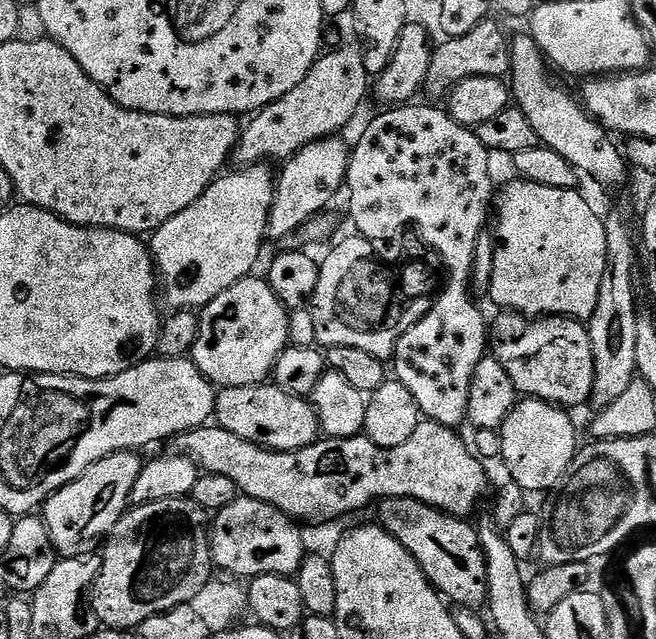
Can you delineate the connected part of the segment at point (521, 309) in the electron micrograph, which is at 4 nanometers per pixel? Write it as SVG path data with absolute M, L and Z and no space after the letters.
M523 178L513 179L513 184L508 184L504 189L499 189L494 200L494 216L496 220L496 236L500 239L500 245L496 248L496 253L490 257L493 266L492 281L488 286L487 295L492 296L494 303L500 310L518 312L521 316L531 316L539 318L542 316L568 316L571 320L587 322L594 314L594 306L598 306L598 290L602 290L602 274L606 274L606 230L604 220L594 209L588 205L588 200L584 196L579 196L576 188L555 188L554 186L538 186L534 182Z

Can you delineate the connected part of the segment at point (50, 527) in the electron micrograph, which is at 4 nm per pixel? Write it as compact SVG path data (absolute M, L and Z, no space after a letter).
M139 451L110 454L106 458L94 462L94 466L90 466L90 470L86 470L74 482L62 486L62 490L58 490L53 496L49 496L44 501L42 519L46 530L50 534L52 544L61 557L89 555L95 549L92 547L96 543L99 545L101 541L111 534L116 523L124 517L124 513L130 507L134 482L138 482L138 474L145 465L145 461L143 459L140 460L140 456L141 453Z

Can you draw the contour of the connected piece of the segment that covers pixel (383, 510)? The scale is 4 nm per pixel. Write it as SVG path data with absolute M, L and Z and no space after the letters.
M410 498L382 500L379 501L379 508L380 527L398 538L398 542L402 542L406 550L410 550L426 578L445 601L473 610L479 609L487 601L488 571L484 551L480 548L480 533L475 527L468 525L467 519L440 512L437 508Z

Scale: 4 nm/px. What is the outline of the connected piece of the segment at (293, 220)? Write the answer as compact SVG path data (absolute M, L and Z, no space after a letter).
M329 138L327 140L319 140L310 146L306 146L302 151L297 152L291 160L283 165L284 168L278 172L276 182L276 197L272 203L272 213L268 219L267 239L284 240L287 236L295 237L304 225L309 224L311 220L315 220L317 216L325 211L324 207L335 198L341 195L342 189L345 187L348 179L348 162L350 159L350 148L340 138Z

